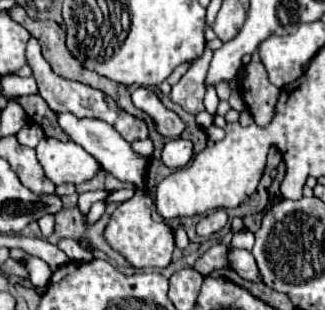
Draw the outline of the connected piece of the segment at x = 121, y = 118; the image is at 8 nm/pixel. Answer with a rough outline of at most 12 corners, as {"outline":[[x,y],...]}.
{"outline":[[34,38],[26,60],[38,94],[56,112],[98,118],[128,142],[148,124],[104,92],[52,72]]}

